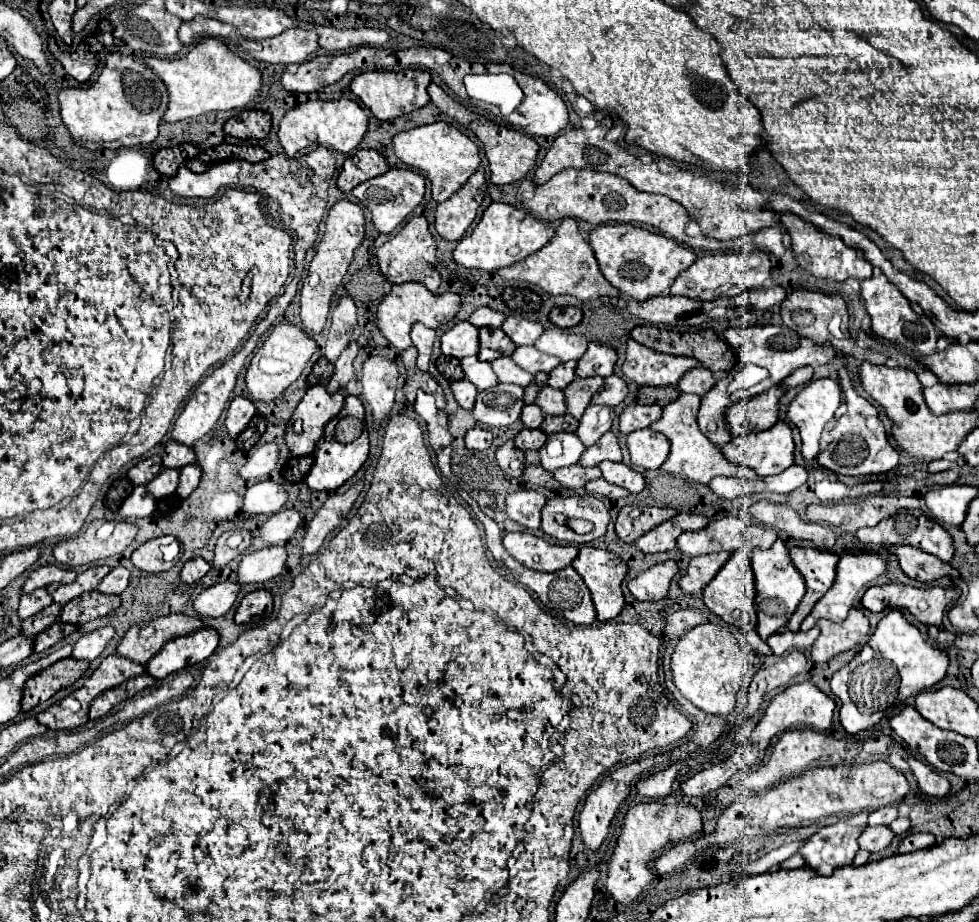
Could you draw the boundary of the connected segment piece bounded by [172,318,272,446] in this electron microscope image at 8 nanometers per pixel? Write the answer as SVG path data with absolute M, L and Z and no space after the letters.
M268 318L262 320L257 325L254 334L249 338L246 344L244 344L244 348L238 350L230 360L226 360L226 362L224 362L220 368L216 368L206 380L202 380L202 382L198 384L196 392L192 394L192 398L188 400L188 404L184 406L182 414L178 416L178 420L176 420L176 424L174 424L172 440L180 442L180 444L184 444L184 446L192 446L198 438L202 438L204 434L208 434L208 432L212 430L212 426L214 426L216 420L220 418L220 414L222 414L226 402L230 400L230 392L232 392L232 388L234 388L234 384L236 384L238 372L242 370L242 366L244 366L244 362L246 362L246 356L255 350L258 339L267 332L271 326L272 324L270 324Z

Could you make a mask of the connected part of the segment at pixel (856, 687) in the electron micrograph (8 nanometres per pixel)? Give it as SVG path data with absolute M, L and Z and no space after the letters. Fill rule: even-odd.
M888 612L878 622L878 628L870 636L868 644L830 680L832 694L836 694L842 702L840 722L844 730L848 734L858 734L866 730L866 722L870 716L874 716L874 724L878 724L886 714L892 714L896 700L898 708L902 708L910 696L916 696L938 684L946 676L946 670L948 656L926 642L920 636L918 628L912 626L902 616L902 612ZM858 720L862 720L862 724L858 724Z

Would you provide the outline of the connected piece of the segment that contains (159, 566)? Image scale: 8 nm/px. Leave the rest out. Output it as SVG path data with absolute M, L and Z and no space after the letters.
M160 536L160 538L152 538L148 542L144 542L140 548L136 548L130 556L132 564L144 572L152 572L152 574L158 574L158 572L164 572L164 570L170 570L176 560L172 562L166 562L162 558L162 552L160 552L160 546L162 544L170 544L174 542L174 536Z

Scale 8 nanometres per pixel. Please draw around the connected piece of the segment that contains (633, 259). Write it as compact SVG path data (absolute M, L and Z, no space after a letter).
M604 224L594 228L590 232L590 246L604 278L618 288L622 296L636 302L662 294L666 288L670 288L674 278L696 260L690 248L632 224Z

